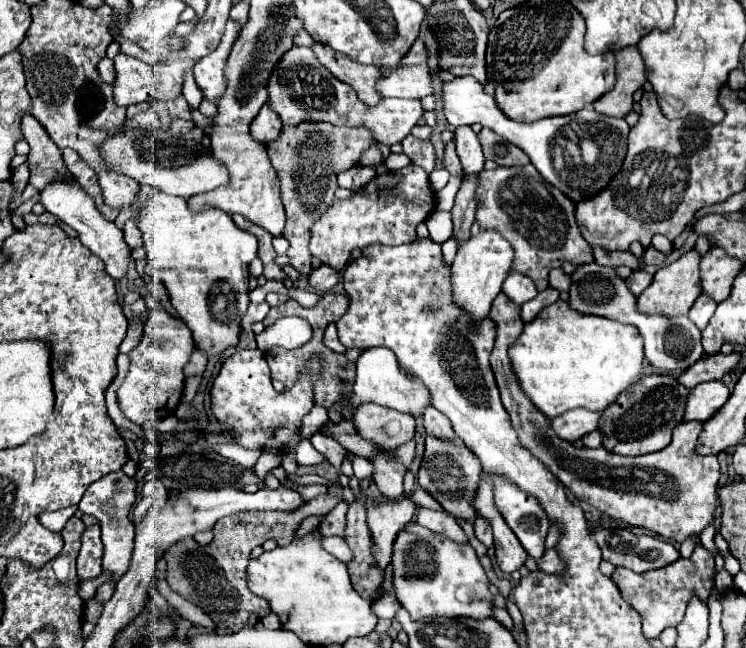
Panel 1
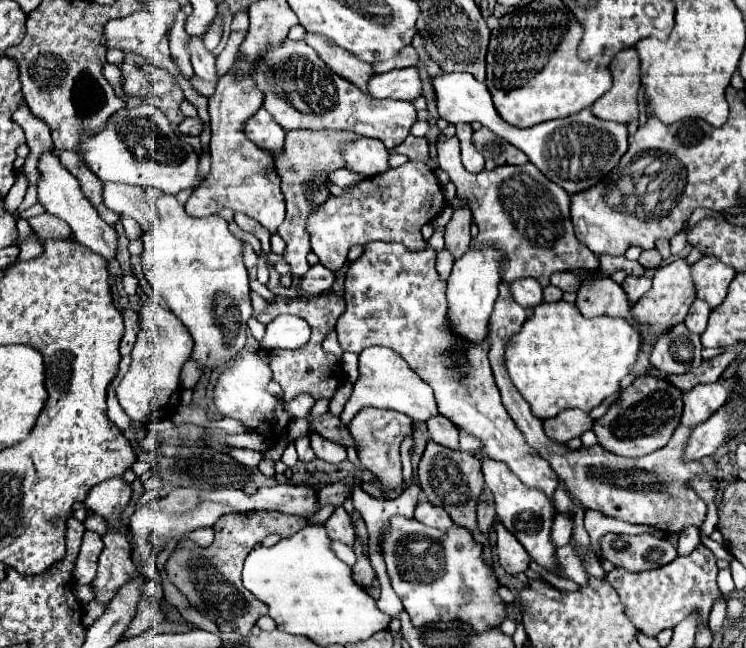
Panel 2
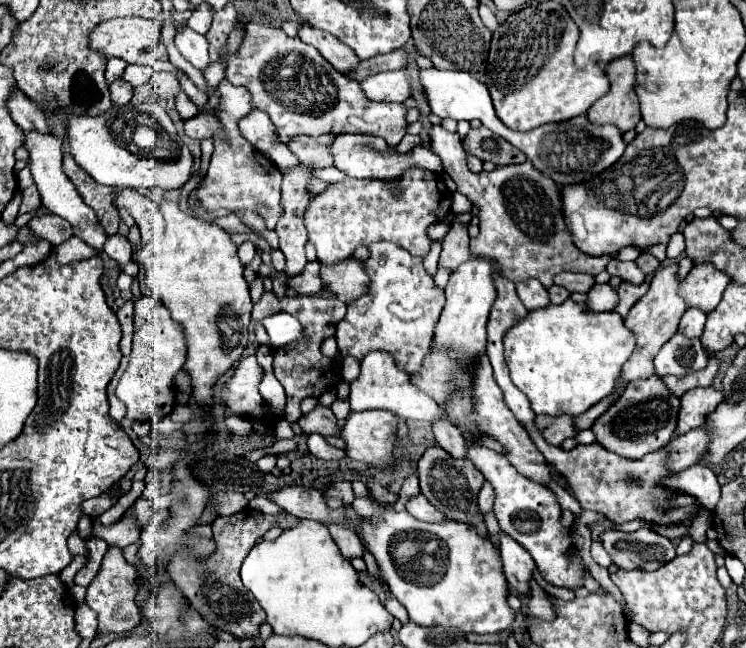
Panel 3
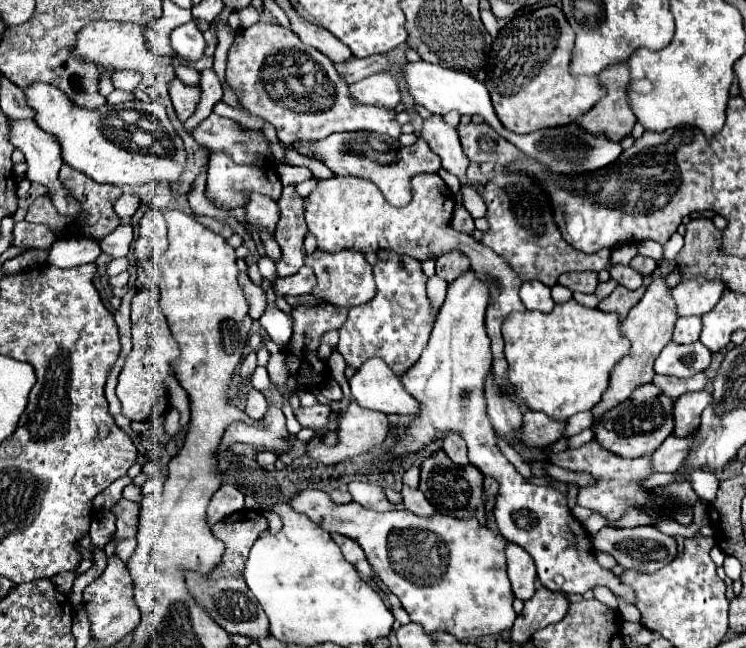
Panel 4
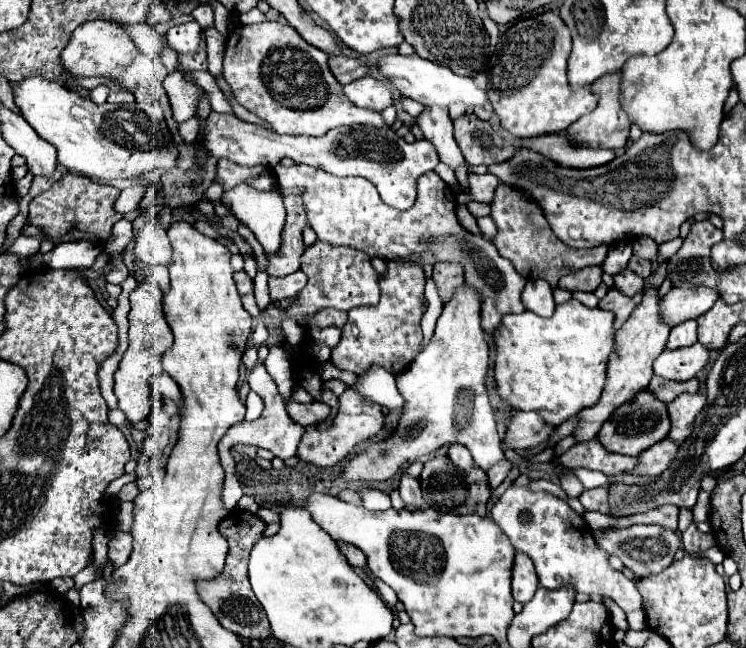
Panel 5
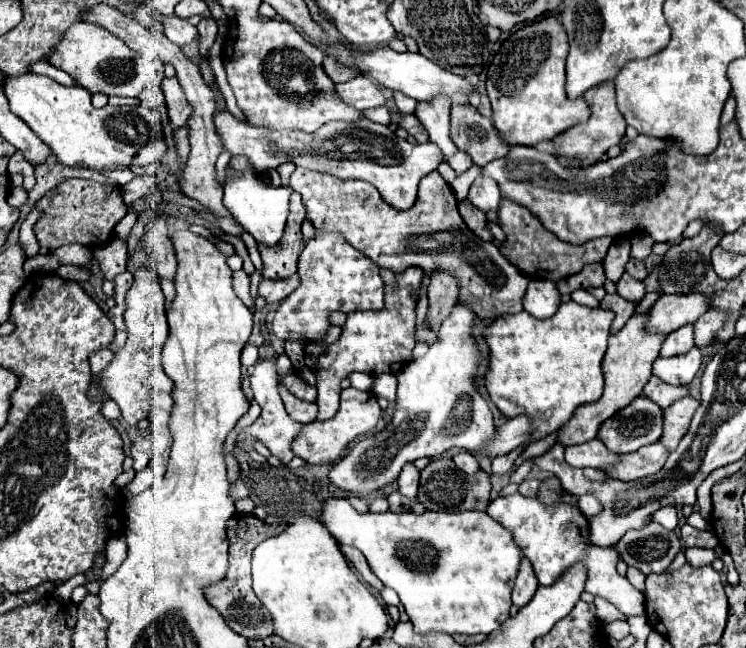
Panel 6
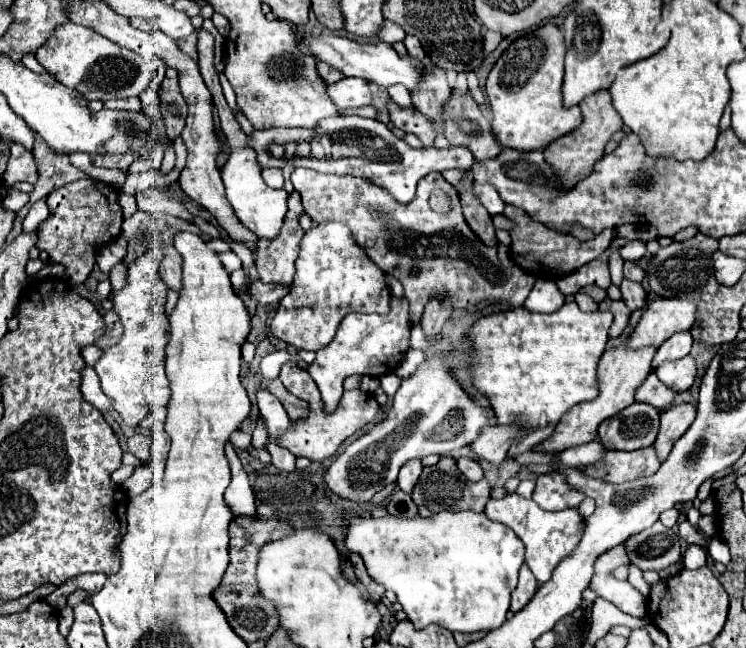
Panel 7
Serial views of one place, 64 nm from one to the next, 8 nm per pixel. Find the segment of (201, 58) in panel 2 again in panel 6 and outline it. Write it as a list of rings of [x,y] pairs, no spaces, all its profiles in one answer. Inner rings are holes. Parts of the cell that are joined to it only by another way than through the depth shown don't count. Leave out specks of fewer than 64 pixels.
[[[162,16],[160,22],[164,24],[164,34],[168,36],[168,40],[172,40],[178,46],[184,46],[188,42],[192,42],[198,36],[196,26],[192,26],[188,20],[178,18],[178,16]]]

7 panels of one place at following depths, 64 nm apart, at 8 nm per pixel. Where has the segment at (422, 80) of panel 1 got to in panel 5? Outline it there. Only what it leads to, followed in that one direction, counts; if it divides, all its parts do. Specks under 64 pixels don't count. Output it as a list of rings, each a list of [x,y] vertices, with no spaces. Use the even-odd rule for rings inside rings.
[[[364,76],[356,82],[350,82],[344,86],[344,94],[352,104],[360,108],[372,108],[372,110],[384,110],[392,106],[392,96],[386,80],[378,80],[374,76]]]

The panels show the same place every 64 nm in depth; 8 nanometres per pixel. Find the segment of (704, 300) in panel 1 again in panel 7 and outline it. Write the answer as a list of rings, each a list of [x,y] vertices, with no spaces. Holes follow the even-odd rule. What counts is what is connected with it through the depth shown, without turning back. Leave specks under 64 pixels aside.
[[[678,332],[674,334],[668,342],[664,342],[658,352],[654,354],[652,358],[652,372],[662,364],[662,362],[668,362],[668,360],[680,360],[684,358],[686,354],[690,354],[690,348],[692,348],[692,336],[690,332]]]

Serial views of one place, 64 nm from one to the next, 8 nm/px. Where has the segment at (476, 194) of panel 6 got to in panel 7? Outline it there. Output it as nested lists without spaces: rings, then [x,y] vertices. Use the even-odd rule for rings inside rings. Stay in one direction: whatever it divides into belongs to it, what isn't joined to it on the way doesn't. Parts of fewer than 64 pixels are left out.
[[[474,184],[474,192],[480,196],[482,204],[486,206],[486,210],[494,216],[494,214],[502,214],[504,212],[504,202],[500,200],[498,192],[492,186],[482,186],[482,184]]]

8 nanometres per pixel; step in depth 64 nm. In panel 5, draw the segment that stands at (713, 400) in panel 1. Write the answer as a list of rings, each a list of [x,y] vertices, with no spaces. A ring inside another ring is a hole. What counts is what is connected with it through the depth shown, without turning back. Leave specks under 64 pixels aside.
[[[680,394],[674,402],[668,404],[668,416],[670,416],[668,438],[674,444],[682,444],[690,436],[694,418],[704,408],[704,404],[706,404],[704,394]]]

